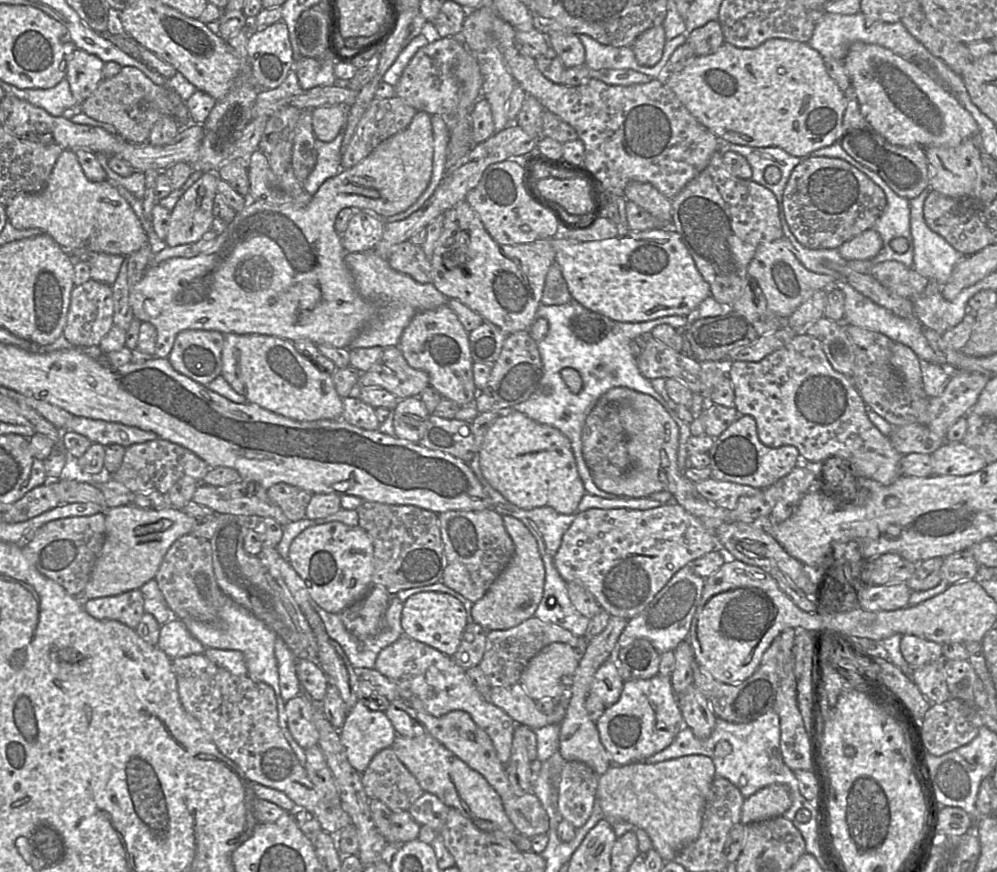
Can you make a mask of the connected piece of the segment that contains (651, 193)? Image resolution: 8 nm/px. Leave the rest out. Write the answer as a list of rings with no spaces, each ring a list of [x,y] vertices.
[[[631,181],[624,189],[624,197],[660,221],[661,228],[654,230],[672,230],[671,200],[651,184]]]

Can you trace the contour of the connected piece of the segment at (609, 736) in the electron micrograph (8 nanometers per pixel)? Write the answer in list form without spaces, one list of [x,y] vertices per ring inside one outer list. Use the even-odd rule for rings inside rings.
[[[657,674],[649,679],[625,681],[619,700],[604,710],[596,727],[612,764],[623,766],[645,761],[662,751],[685,727],[671,678]]]

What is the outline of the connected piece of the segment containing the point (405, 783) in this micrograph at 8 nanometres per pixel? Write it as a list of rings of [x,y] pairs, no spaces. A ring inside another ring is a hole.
[[[390,747],[379,751],[372,758],[366,770],[361,773],[361,783],[369,799],[382,802],[392,812],[408,811],[410,806],[424,793],[415,777],[401,763]]]

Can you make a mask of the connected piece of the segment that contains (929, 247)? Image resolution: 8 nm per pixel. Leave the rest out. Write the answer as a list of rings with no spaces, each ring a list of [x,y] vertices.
[[[927,187],[919,196],[909,200],[913,269],[944,286],[950,280],[955,266],[966,256],[927,226],[923,206],[931,190]]]

